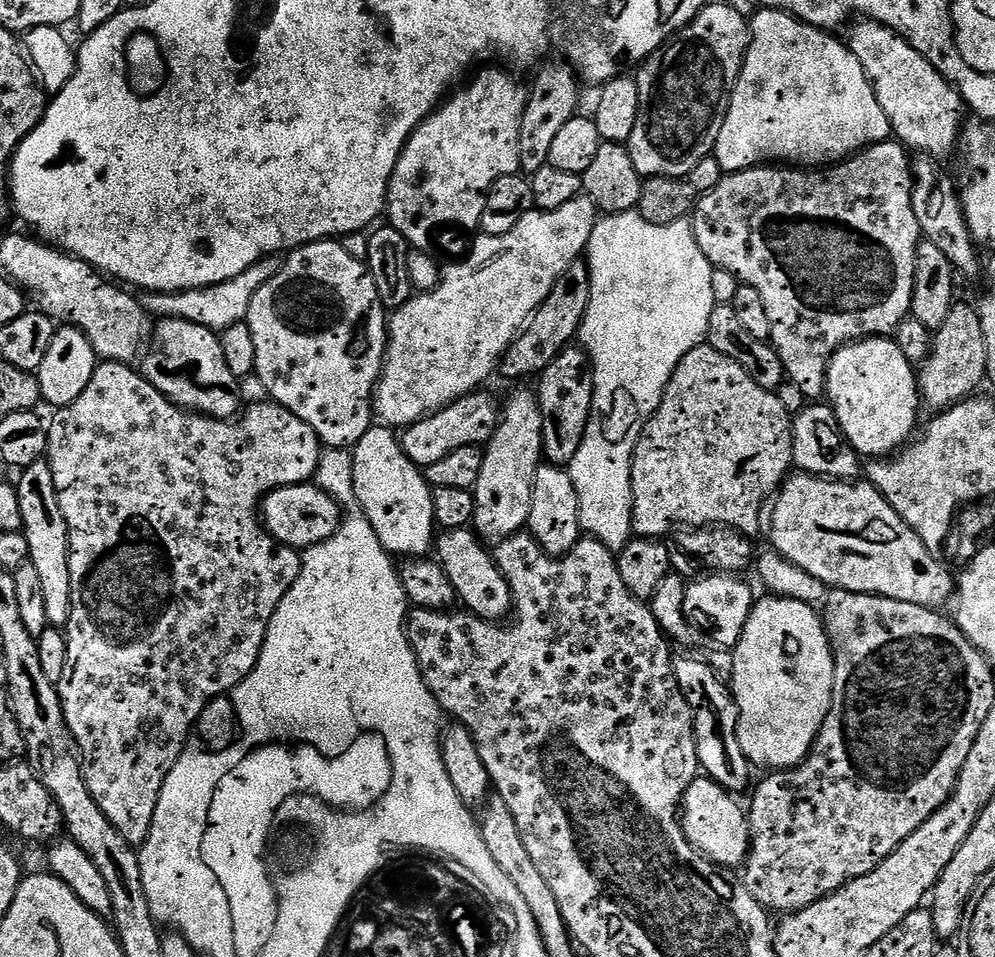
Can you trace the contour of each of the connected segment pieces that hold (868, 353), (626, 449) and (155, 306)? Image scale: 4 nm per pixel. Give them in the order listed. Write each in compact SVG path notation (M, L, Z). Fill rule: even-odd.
M883 336L855 340L836 351L828 364L826 400L834 410L842 434L861 458L888 458L899 452L913 439L912 431L920 420L920 412L922 413L917 369L906 358L906 354L898 350L895 339Z
M639 211L614 212L604 214L597 219L594 230L590 234L590 242L586 249L586 263L590 274L590 302L584 315L584 321L580 324L578 333L579 343L588 353L588 361L592 363L592 413L588 416L586 434L582 438L582 446L578 446L578 454L574 454L570 471L574 490L578 490L578 506L580 507L580 527L591 539L602 542L611 552L620 553L633 539L632 531L632 455L636 449L636 443L640 432L644 429L646 417L654 414L664 397L666 386L682 358L690 354L690 350L701 347L705 343L710 326L710 314L716 309L717 303L714 298L714 290L710 287L713 266L698 250L698 242L694 238L694 230L688 220L670 222L666 226L654 226L642 218Z
M279 255L266 256L258 262L254 262L254 266L250 266L250 270L242 270L242 274L238 274L238 278L230 278L226 282L218 282L214 286L191 288L185 292L144 292L142 296L144 311L152 318L163 320L182 318L190 322L198 322L198 326L206 326L211 332L219 334L234 324L247 321L250 302L254 298L254 294L259 288L266 286L266 282L270 282L270 278L274 278L274 274L278 274L281 263Z

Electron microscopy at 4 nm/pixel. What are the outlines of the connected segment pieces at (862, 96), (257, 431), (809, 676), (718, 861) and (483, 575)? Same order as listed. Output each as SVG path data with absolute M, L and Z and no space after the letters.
M760 8L751 17L748 52L734 86L726 122L722 122L722 130L718 130L714 153L725 174L775 164L815 170L847 160L893 135L882 106L878 106L872 81L862 70L862 62L858 62L843 39L835 40L832 36L835 35L804 24L779 8Z
M106 360L97 363L94 374L90 378L90 386L86 386L86 390L82 390L82 394L78 394L78 398L74 398L74 402L70 402L64 408L55 409L51 414L53 415L52 420L50 416L47 421L48 450L46 459L50 470L54 474L54 490L58 490L58 506L62 506L62 518L66 518L68 537L70 538L70 550L68 551L68 557L70 558L70 618L66 625L68 638L66 670L62 670L62 678L58 685L60 705L64 711L64 721L68 727L68 733L72 736L72 743L80 757L84 770L84 781L94 798L94 802L98 802L98 810L102 810L102 814L106 814L106 818L110 818L110 826L114 826L114 830L118 830L118 834L122 834L122 838L126 838L128 844L139 846L146 842L148 831L154 822L154 810L158 806L158 794L162 790L162 782L166 778L166 774L170 774L170 770L174 770L174 762L178 762L178 758L189 743L190 733L195 729L198 714L202 714L202 710L214 698L231 693L252 673L264 645L270 618L274 618L274 610L278 610L278 602L282 602L286 590L290 590L290 586L294 586L294 578L298 578L302 559L301 553L290 546L279 544L268 533L268 529L264 527L261 517L258 515L258 509L261 507L264 497L274 491L275 488L285 488L291 484L309 483L316 475L316 467L320 461L322 445L318 434L314 434L314 430L310 426L306 426L306 422L302 422L302 418L290 414L290 410L286 410L271 399L265 398L258 404L247 405L239 418L215 420L212 416L202 416L198 412L189 412L187 408L179 408L174 402L170 402L170 398L162 395L132 364L119 364L117 360Z
M773 594L765 597L753 603L742 638L731 653L730 687L740 712L736 725L742 754L746 754L753 769L783 770L798 767L808 757L816 743L816 735L822 730L822 722L826 722L832 701L836 657L832 654L828 633L824 631L821 613L811 603Z
M700 774L694 782L690 782L682 805L686 838L701 856L724 870L739 869L747 861L748 852L752 848L752 827L748 824L748 812L745 805L743 808L736 800L739 799L721 784Z
M471 527L444 530L439 533L435 541L434 556L446 570L450 582L454 582L456 599L467 611L482 620L504 622L509 619L514 608L510 586L500 573L500 567L496 565L493 553L489 549L487 552L483 547L487 548Z

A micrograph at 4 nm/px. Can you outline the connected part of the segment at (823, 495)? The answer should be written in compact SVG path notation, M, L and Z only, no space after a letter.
M792 474L785 479L775 493L774 501L776 505L771 505L770 516L772 512L772 544L771 547L778 555L784 556L794 566L800 567L814 578L827 585L829 589L841 588L842 590L850 590L851 592L861 592L867 596L885 596L891 600L898 602L910 602L914 606L922 606L923 608L943 609L953 599L956 591L957 581L954 576L948 573L946 565L940 561L937 553L926 550L926 546L922 542L922 538L918 538L918 534L914 534L914 530L910 530L910 526L906 526L906 522L902 522L902 518L898 514L898 510L894 510L894 506L890 506L890 502L886 502L886 498L880 493L876 487L867 482L849 482L846 480L830 480L822 476L809 476L807 474Z

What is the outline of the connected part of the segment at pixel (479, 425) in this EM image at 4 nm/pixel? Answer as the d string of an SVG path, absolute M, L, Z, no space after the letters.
M477 390L468 396L463 396L461 400L456 400L453 404L438 409L431 416L409 424L403 429L399 442L410 462L414 462L417 468L423 470L434 462L439 462L441 458L446 458L450 450L458 450L458 446L487 445L496 429L497 419L498 400L496 404L494 397L487 396L484 390Z

